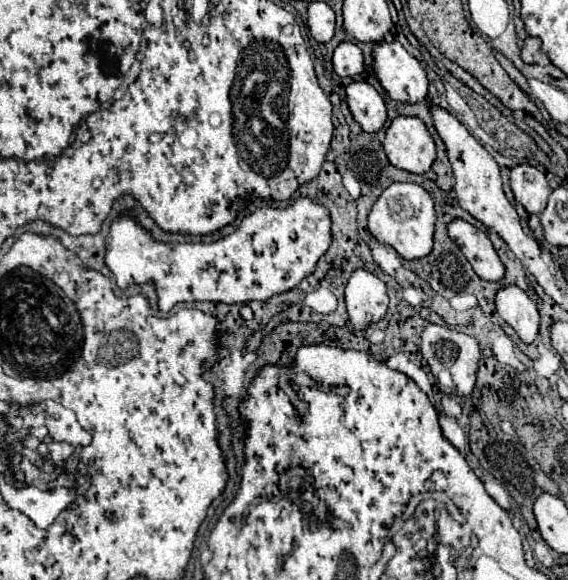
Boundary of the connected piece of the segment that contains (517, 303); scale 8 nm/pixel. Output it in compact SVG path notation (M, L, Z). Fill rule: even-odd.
M520 287L500 289L496 293L496 311L524 343L532 343L538 337L540 315L536 303Z

